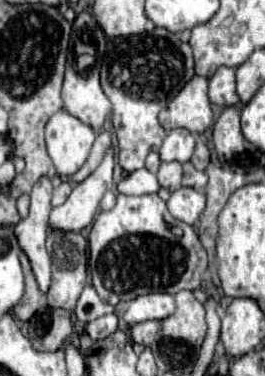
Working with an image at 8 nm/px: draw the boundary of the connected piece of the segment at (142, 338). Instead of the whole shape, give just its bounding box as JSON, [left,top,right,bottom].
[130,320,160,346]

